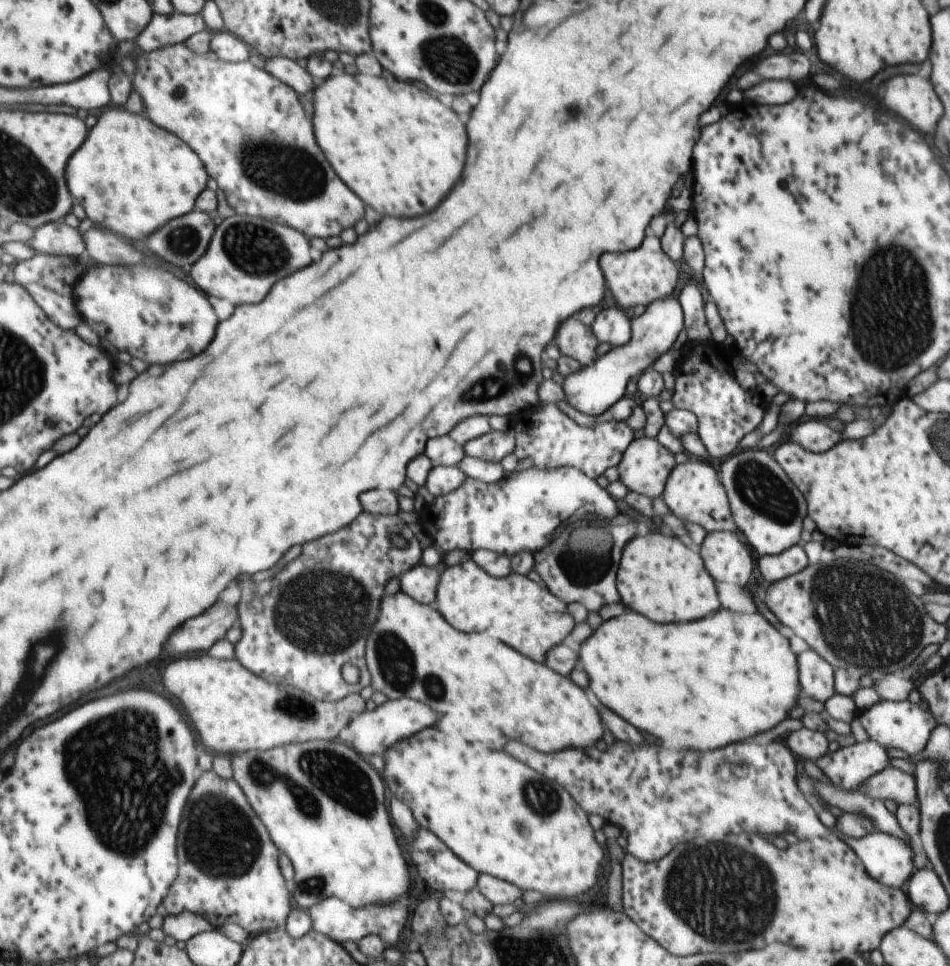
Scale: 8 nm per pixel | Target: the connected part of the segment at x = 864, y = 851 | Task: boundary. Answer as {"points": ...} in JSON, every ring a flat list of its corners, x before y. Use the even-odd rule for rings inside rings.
{"points":[[872,830,858,839,851,837,845,839,847,844,850,844,851,848,854,848,854,851,858,854,868,875,871,875,880,883,888,887,904,888,905,882,914,874,913,850,909,848,909,844,905,844,901,840,901,837,894,837,889,833]]}

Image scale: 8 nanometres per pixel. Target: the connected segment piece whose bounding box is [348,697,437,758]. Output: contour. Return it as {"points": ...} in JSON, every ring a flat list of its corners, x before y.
{"points":[[407,697,391,701,387,700,384,704,371,710,371,712,362,712,350,720,348,730,353,733,354,738,353,743,349,743,348,746,351,746,351,748,353,746,355,752,359,755,368,756,368,758,371,754,381,755,383,751,389,750,391,746,396,746,402,740,409,739,415,732,419,732,423,728,433,726,435,722,437,722,437,714,429,706,425,706,425,704,421,704,419,701,411,700]]}

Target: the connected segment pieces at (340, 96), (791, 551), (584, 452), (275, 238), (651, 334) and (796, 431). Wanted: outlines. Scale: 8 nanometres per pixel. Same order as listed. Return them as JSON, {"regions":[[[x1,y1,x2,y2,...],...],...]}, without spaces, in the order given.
{"regions":[[[342,74,322,82,323,86,318,86,313,92,315,134,335,171,348,184,349,190,354,190,363,200,363,204,381,215,421,216,433,210,461,176,467,150,465,128,449,108,441,106,433,96,415,88,411,82,380,76,369,78,363,74]],[[795,545,776,555,760,555,758,574,764,585,770,585,789,575,798,573,807,566,807,557,801,546]],[[555,403,535,404,527,409,507,415,513,433,514,447,511,453,519,461,531,458,539,469,572,466,585,476,596,479,609,467,616,467,623,451,634,439,633,429,625,421,603,421,591,426,579,426,567,417]],[[235,214,217,226,206,255,191,266,190,274,209,296,225,298,239,306,263,302,279,280,309,264,313,264,311,244,303,232,279,222]],[[663,297,648,304,640,316,631,316,629,340,622,345,610,347,608,352,596,357,588,365,581,365,575,372,568,374,561,384,564,401,581,414,597,416,605,412,613,402,625,394,625,384,639,372,651,366,657,357,663,356,681,328,685,328,682,307,675,297]],[[819,419,801,422,789,432,793,442,814,453,825,452,843,440,840,426]]]}

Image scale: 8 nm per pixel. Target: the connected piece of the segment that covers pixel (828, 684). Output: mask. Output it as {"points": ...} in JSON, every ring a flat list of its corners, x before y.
{"points":[[813,650,798,654,799,680,802,693,824,703,834,694,833,667]]}

